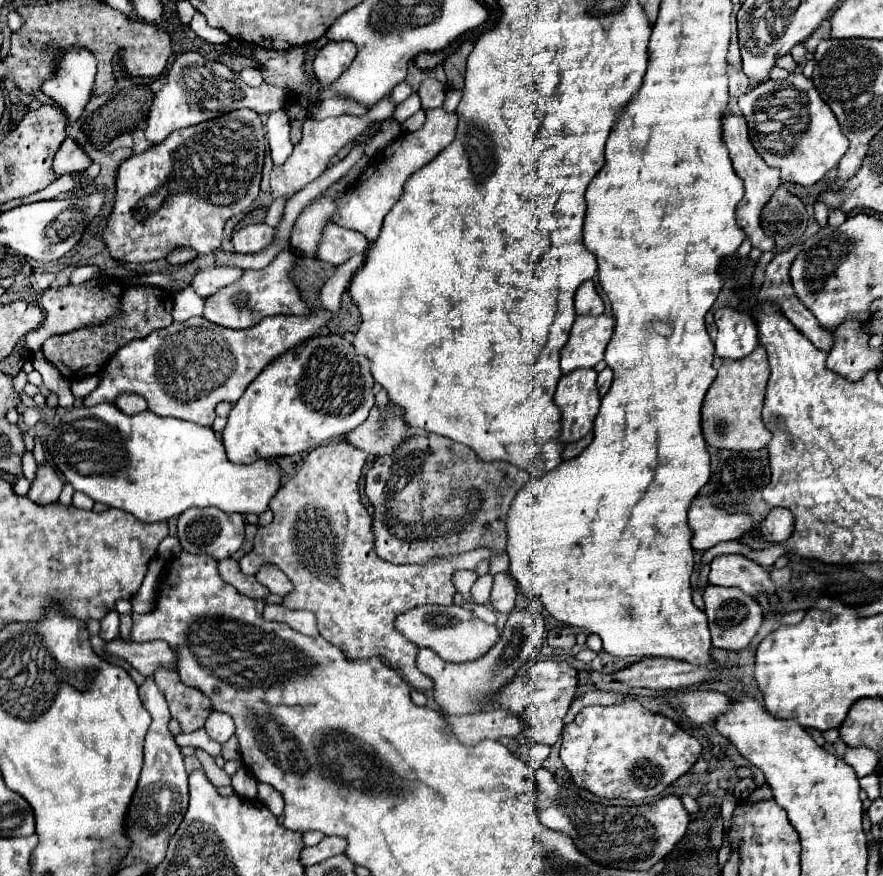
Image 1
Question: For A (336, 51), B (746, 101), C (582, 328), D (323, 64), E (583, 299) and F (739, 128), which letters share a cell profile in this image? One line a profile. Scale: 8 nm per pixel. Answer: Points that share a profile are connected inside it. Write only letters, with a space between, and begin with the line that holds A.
A D
B
C
E
F

